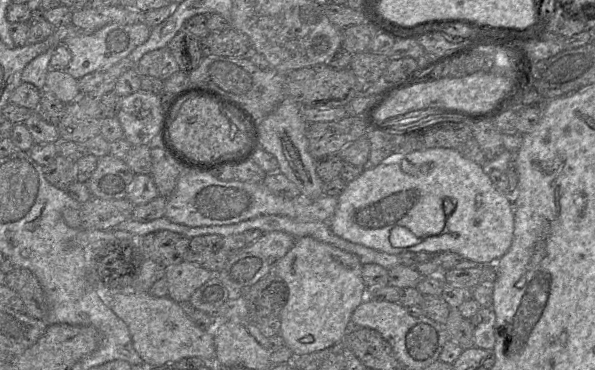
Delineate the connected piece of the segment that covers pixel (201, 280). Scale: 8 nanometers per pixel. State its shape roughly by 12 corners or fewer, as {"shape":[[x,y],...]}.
{"shape":[[188,261],[168,266],[168,297],[186,303],[214,275]]}

